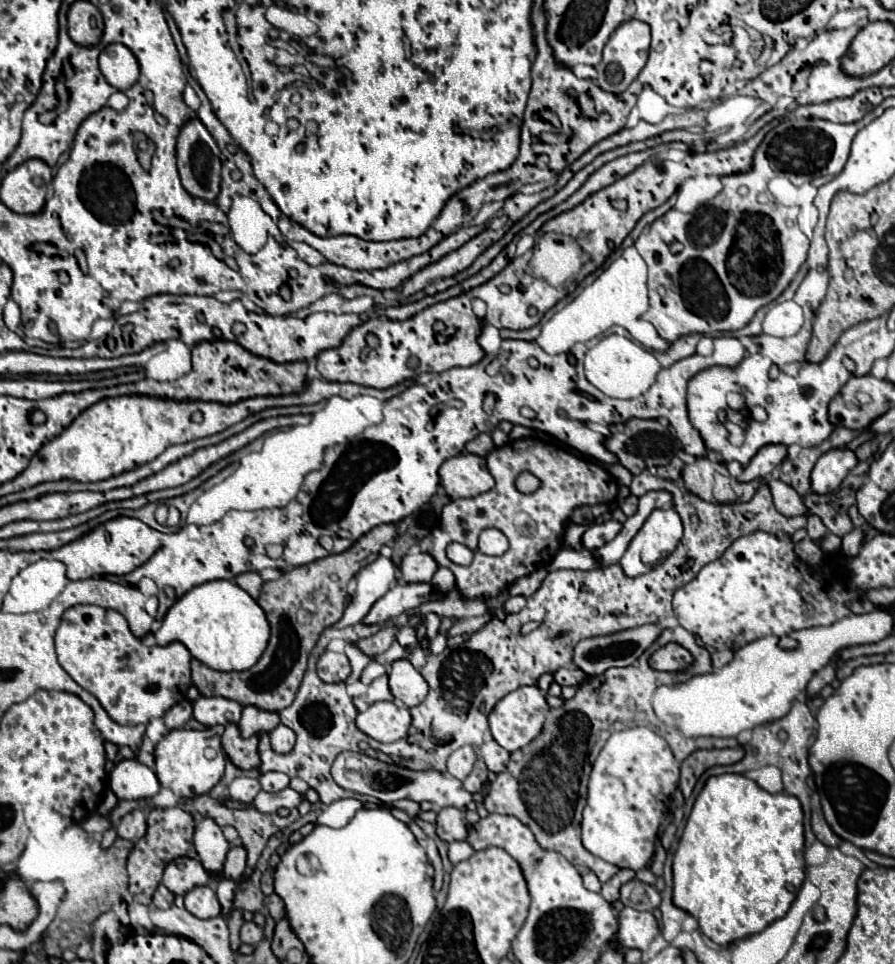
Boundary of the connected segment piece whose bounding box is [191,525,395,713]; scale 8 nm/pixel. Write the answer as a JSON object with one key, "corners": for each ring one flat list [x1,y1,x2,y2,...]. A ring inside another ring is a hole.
{"corners":[[381,525,373,531,365,533,357,543,353,543,347,551,339,555,327,555,309,565,293,567,281,573,279,579,263,583,259,595,259,607,265,611,267,621,271,625,271,639,261,655,261,659,247,671,231,671,219,675,205,667,201,661,191,661,191,677,193,685,205,697,225,697,233,699,239,705,255,705,263,711,281,711,293,703,295,693,301,685,303,673,307,669,307,659,311,649,315,647,323,629,331,627,341,619,341,611,345,611,347,603,347,585,361,571,361,567,373,563,379,557,379,549,389,545,395,539,395,525],[301,611,301,617,299,617]]}

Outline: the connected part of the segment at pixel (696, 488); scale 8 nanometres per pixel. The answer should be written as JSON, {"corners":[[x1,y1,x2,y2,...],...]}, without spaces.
{"corners":[[697,457,695,463,683,467,681,477,685,481,687,491,701,497,703,501,715,503,715,497,713,497,713,475,715,473,729,477,729,471,723,463,713,463,707,457]]}

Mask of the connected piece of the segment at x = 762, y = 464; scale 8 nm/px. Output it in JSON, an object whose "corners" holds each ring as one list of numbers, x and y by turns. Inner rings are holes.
{"corners":[[765,445,749,461,749,465,737,477,737,481,753,481,759,477,767,477,783,463,785,457,787,457,787,445]]}

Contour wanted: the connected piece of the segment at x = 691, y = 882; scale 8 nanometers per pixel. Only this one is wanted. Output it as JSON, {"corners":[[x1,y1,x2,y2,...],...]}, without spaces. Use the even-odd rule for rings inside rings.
{"corners":[[739,773,709,777,695,799,673,857,673,903,691,913,699,921,701,931,717,945,725,947,725,943,751,937,773,923,773,919,781,919,791,907,797,889,805,881,803,849,803,809,797,797,769,793]]}

